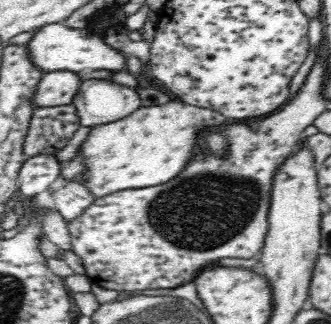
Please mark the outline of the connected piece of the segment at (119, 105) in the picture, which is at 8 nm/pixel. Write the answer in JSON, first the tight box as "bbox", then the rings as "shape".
{"bbox":[72,78,142,127],"shape":[[[90,78],[80,83],[80,88],[74,95],[72,104],[76,107],[80,124],[94,127],[126,118],[128,114],[132,114],[142,107],[142,100],[136,88],[103,78]]]}

